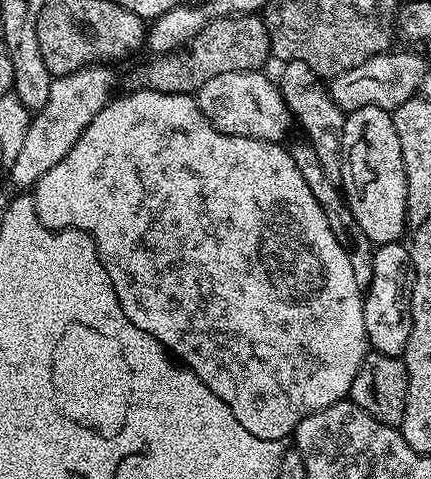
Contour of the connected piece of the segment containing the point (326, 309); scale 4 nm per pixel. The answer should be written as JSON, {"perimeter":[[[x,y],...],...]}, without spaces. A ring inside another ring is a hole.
{"perimeter":[[[136,90],[123,96],[112,97],[83,129],[65,160],[53,164],[53,168],[35,183],[33,197],[37,216],[50,230],[80,230],[95,241],[99,259],[117,292],[125,316],[129,316],[137,328],[149,332],[164,350],[192,370],[217,397],[225,400],[229,412],[237,416],[245,432],[253,432],[253,436],[261,440],[277,442],[286,439],[286,434],[287,437],[294,435],[301,420],[350,395],[353,376],[357,376],[364,356],[369,353],[363,294],[357,280],[353,280],[353,264],[349,264],[343,244],[329,229],[329,220],[325,220],[321,204],[313,200],[313,192],[309,192],[309,184],[305,184],[305,176],[301,176],[286,145],[214,130],[211,121],[201,112],[198,101],[189,94]]]}

